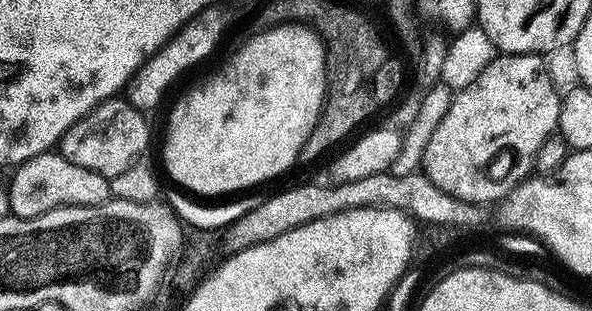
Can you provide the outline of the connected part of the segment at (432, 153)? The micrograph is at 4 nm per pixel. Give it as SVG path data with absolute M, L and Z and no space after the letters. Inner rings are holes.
M500 54L486 64L469 87L455 91L450 112L446 112L442 124L438 124L434 136L430 136L430 144L426 144L422 167L422 173L438 184L442 192L458 200L493 204L499 198L500 201L507 199L533 173L538 148L557 133L562 97L544 61L539 54Z

